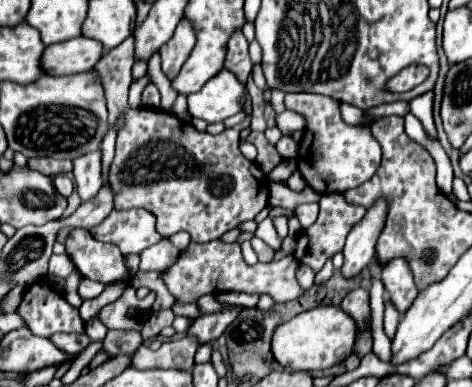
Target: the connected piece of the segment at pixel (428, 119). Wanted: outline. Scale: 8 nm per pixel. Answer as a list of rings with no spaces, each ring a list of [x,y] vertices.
[[[427,92],[427,94],[413,98],[409,102],[409,112],[423,122],[429,136],[433,136],[433,138],[437,136],[435,124],[433,124],[433,92]]]

